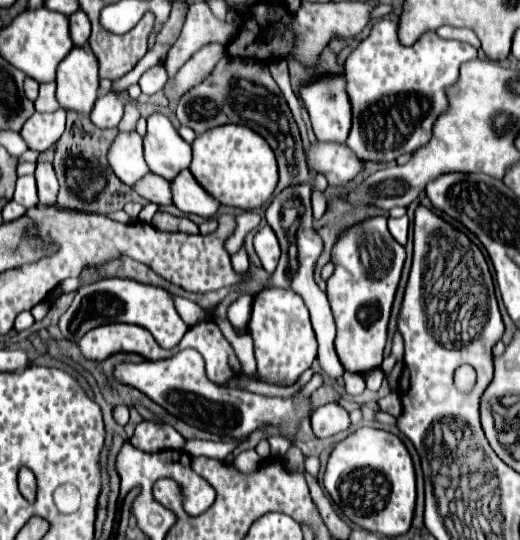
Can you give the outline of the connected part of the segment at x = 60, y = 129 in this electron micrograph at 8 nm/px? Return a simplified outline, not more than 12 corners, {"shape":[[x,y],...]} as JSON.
{"shape":[[66,111],[34,113],[20,135],[46,151],[64,133]]}

